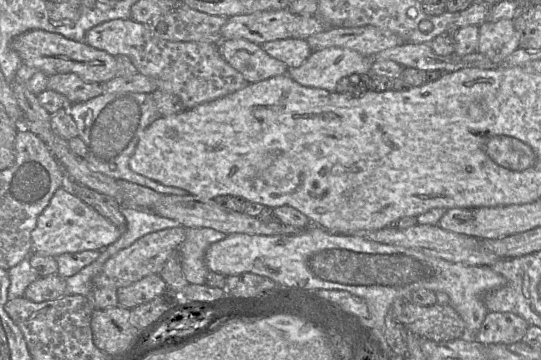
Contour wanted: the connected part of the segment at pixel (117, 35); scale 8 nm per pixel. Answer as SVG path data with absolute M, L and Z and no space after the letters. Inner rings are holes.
M132 19L101 23L86 33L84 42L112 56L128 56L139 73L153 79L157 89L178 96L186 109L220 99L249 84L239 71L225 61L218 45L163 40Z

